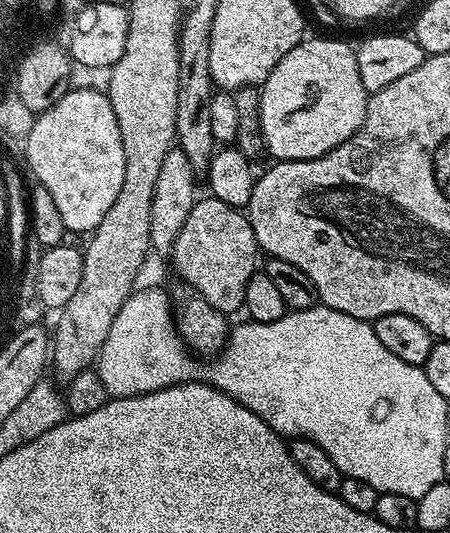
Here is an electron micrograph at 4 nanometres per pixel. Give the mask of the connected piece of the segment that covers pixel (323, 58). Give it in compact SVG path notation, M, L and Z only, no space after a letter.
M302 38L295 49L291 49L275 69L271 69L259 87L261 136L265 138L266 152L270 156L273 154L272 158L277 161L307 161L323 157L359 131L365 120L369 101L359 77L356 50L352 46L349 48L341 39L309 38Z

